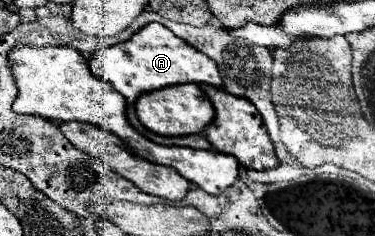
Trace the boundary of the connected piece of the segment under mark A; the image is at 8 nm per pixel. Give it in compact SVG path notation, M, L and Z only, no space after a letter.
M149 23L139 33L131 35L131 39L95 51L89 57L89 69L95 75L99 75L105 81L109 81L125 97L129 123L141 135L145 135L147 139L151 139L151 141L155 141L159 145L185 145L185 147L195 147L195 149L211 149L211 143L203 135L161 137L161 135L149 131L147 127L143 127L139 123L137 115L135 115L135 101L137 101L137 97L141 93L147 93L147 91L153 91L153 89L179 85L179 83L207 83L207 85L221 87L221 75L217 71L215 61L209 59L207 55L203 55L201 51L197 51L195 47L191 47L189 43L185 43L183 39L179 39L177 35L173 35L167 27L163 27L159 23Z

